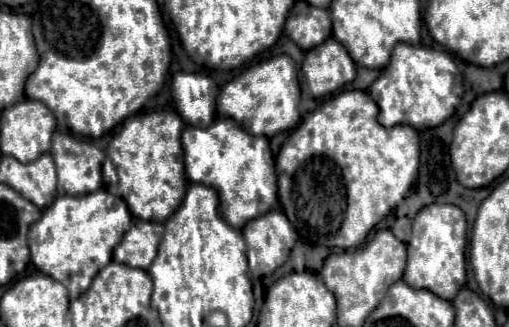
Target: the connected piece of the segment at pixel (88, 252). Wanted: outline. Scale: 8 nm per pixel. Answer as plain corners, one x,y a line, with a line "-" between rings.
105,189
77,197
61,195
43,211
41,219
29,227
31,261
41,273
67,283
71,299
77,299
85,289
89,289
97,271
111,261
117,241
121,241
129,225
131,213
125,201

